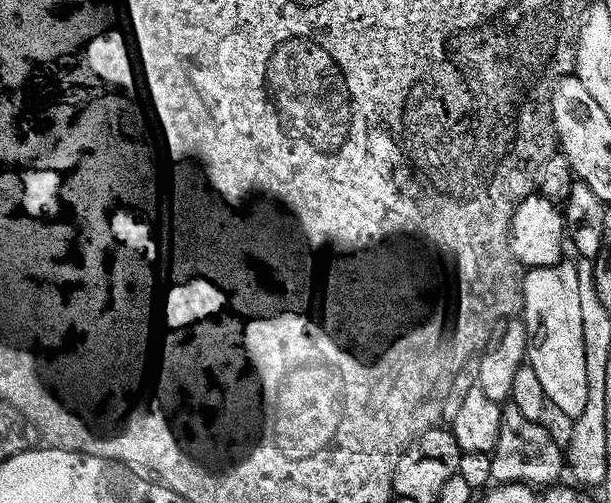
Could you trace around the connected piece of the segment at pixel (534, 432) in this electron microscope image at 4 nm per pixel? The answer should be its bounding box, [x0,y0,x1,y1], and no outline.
[491,403,566,486]

